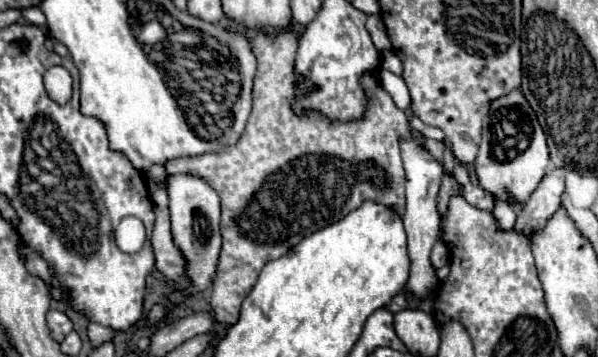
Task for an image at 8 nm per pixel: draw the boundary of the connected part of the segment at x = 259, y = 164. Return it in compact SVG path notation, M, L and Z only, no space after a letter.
M263 30L257 32L257 36L253 38L253 52L257 56L257 74L255 74L255 86L253 86L253 112L247 120L247 126L245 126L245 132L239 136L237 144L235 146L229 146L229 148L221 148L221 152L209 152L205 156L193 156L193 158L177 158L177 160L169 160L167 162L167 176L173 176L177 172L195 172L203 178L209 180L209 184L219 192L221 196L221 234L223 234L223 246L221 246L221 256L219 256L219 266L217 266L217 276L215 276L215 282L213 282L213 290L211 290L211 296L213 300L233 300L235 304L227 304L229 308L223 308L227 310L225 314L221 312L221 308L217 308L217 304L213 304L213 312L215 312L215 318L223 318L223 320L235 320L235 316L231 316L231 312L239 312L237 310L237 302L241 304L245 300L245 296L251 292L253 284L257 282L257 276L259 272L263 270L263 266L269 262L269 260L275 260L283 254L287 254L287 250L291 250L293 246L297 246L303 238L307 238L309 234L313 234L315 230L321 230L337 220L341 220L345 216L345 212L349 210L355 210L359 206L359 196L363 200L375 200L375 202L381 202L381 204L387 204L391 208L395 208L399 214L403 214L405 210L405 194L403 194L403 188L405 188L405 172L403 172L403 162L401 162L401 154L399 154L399 138L405 136L409 132L409 122L407 122L407 114L403 110L399 110L389 92L385 92L385 88L379 86L377 78L371 74L371 72L365 72L365 76L361 76L361 86L365 88L365 96L367 96L367 104L365 104L365 116L361 120L353 120L353 122L339 122L339 120L329 120L325 118L321 112L313 112L313 110L303 110L301 114L295 114L293 112L293 104L301 98L301 90L297 88L297 84L303 80L297 72L295 72L295 54L297 54L297 46L299 46L299 32L295 30L277 30L273 34L267 34Z

